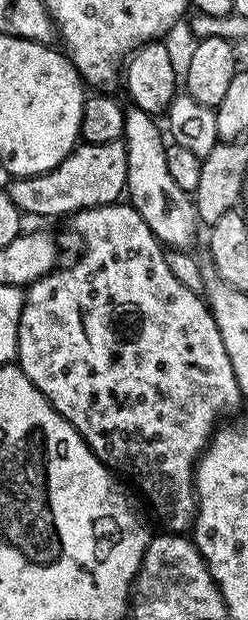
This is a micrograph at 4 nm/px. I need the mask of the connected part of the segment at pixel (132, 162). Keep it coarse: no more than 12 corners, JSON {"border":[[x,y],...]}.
{"border":[[125,112],[128,205],[165,248],[189,248],[192,197],[167,169],[158,119]]}

